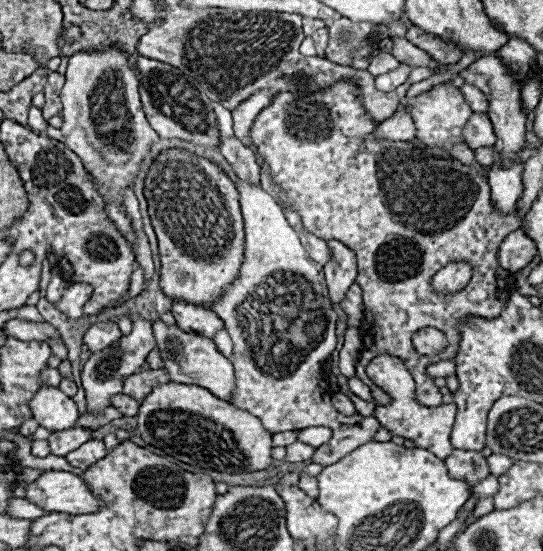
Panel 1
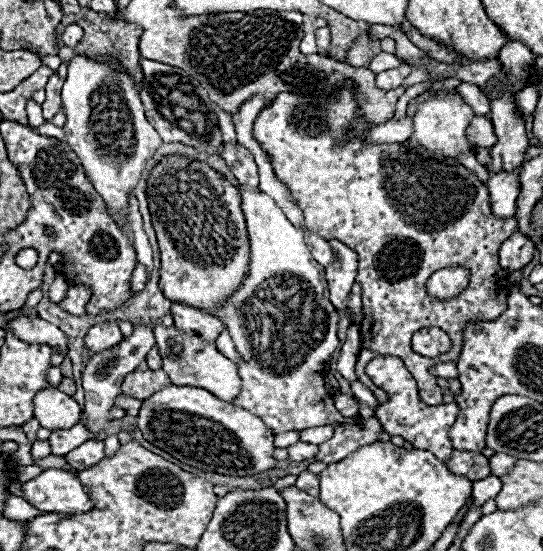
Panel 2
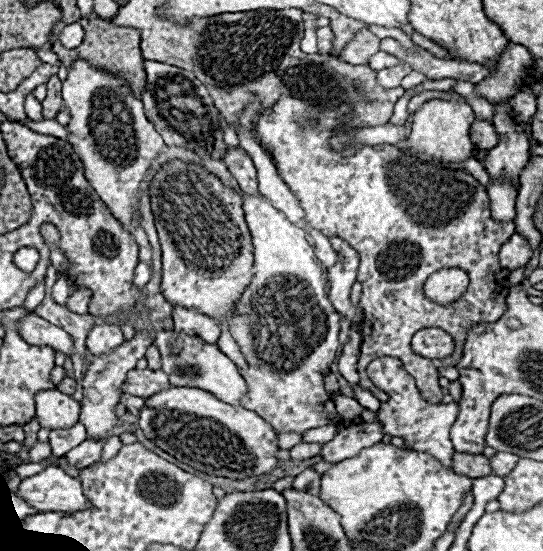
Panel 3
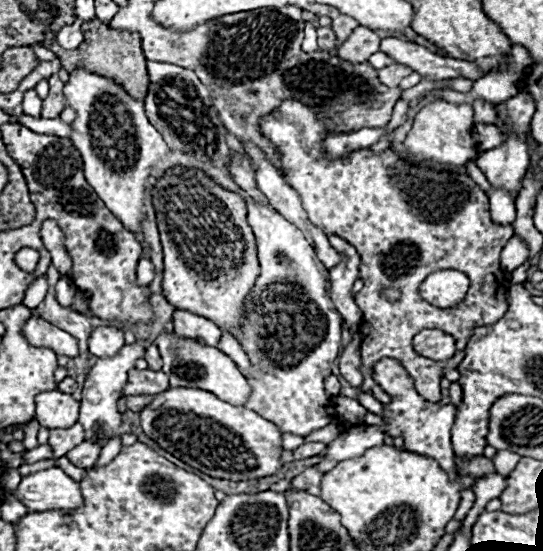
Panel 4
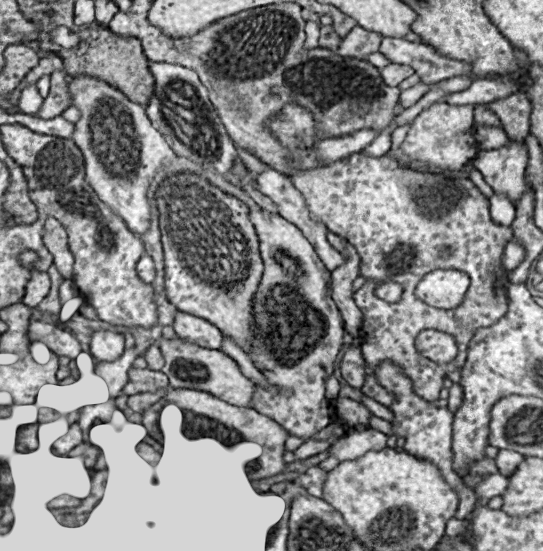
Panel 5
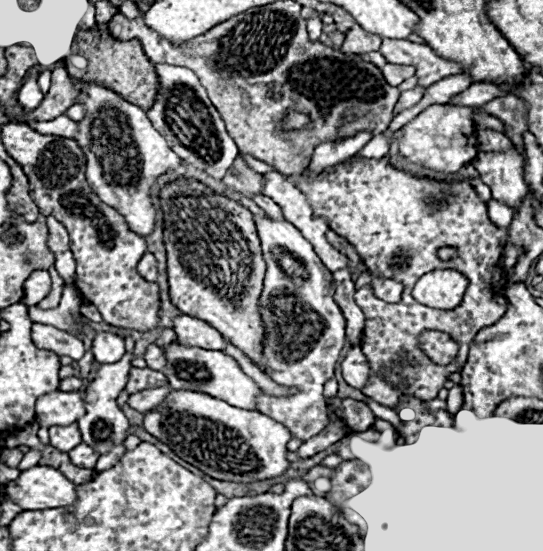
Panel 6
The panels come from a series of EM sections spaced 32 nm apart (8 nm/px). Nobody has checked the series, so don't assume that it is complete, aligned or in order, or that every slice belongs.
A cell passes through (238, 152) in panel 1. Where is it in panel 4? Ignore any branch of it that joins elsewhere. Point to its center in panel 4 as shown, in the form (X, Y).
(244, 176)

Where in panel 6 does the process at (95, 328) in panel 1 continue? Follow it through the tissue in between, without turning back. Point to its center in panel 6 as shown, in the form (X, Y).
(109, 348)

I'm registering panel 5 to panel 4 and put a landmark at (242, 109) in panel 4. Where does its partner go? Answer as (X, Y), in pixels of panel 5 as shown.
(242, 109)

